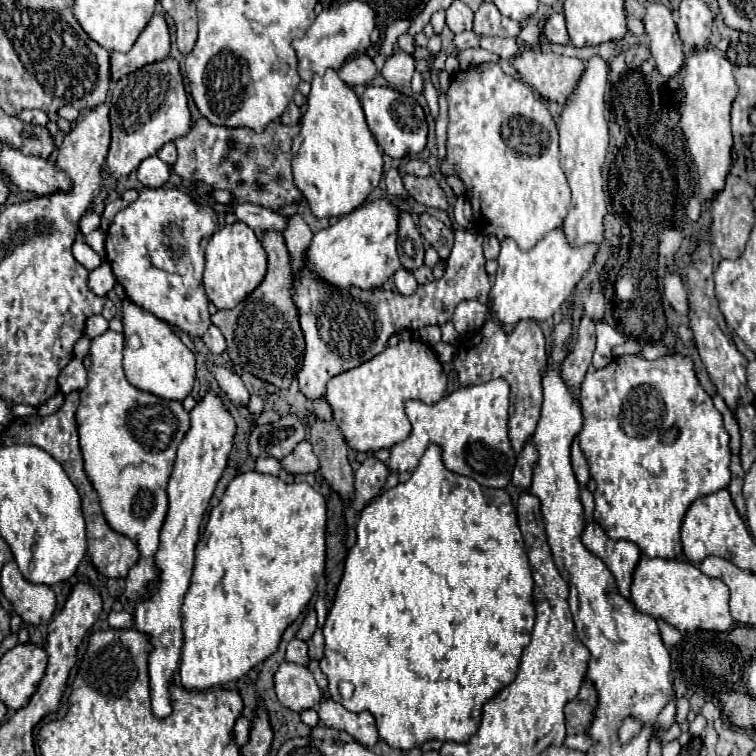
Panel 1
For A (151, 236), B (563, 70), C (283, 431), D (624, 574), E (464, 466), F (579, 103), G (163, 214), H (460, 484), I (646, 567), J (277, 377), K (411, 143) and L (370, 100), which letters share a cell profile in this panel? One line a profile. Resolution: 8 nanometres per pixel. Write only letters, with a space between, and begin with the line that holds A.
A G
B
C
D
E
F
H
I
J
K L

